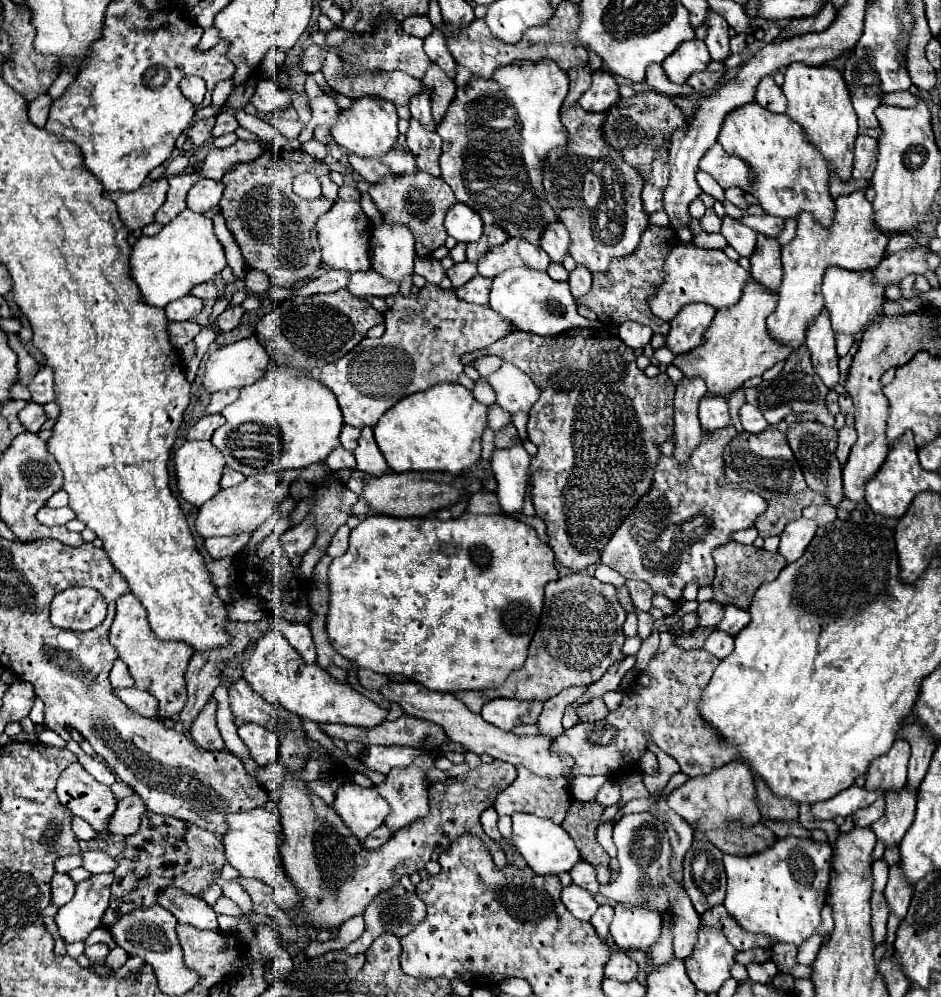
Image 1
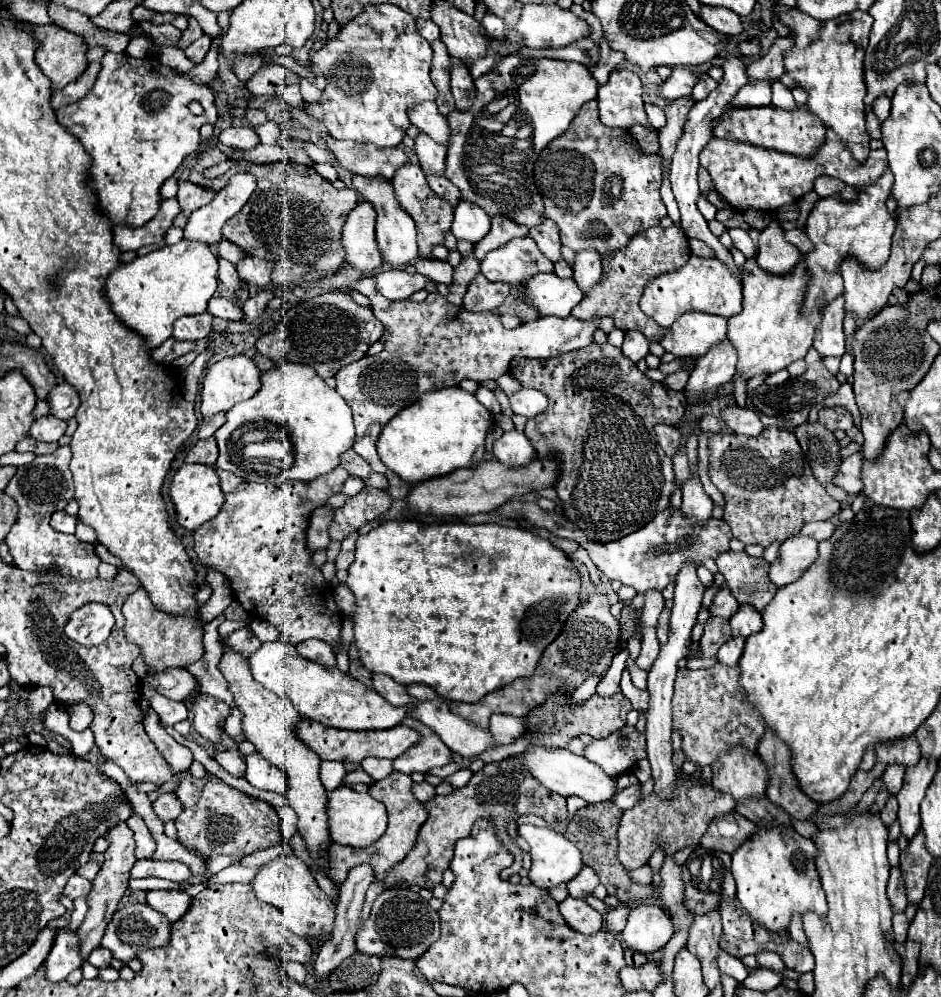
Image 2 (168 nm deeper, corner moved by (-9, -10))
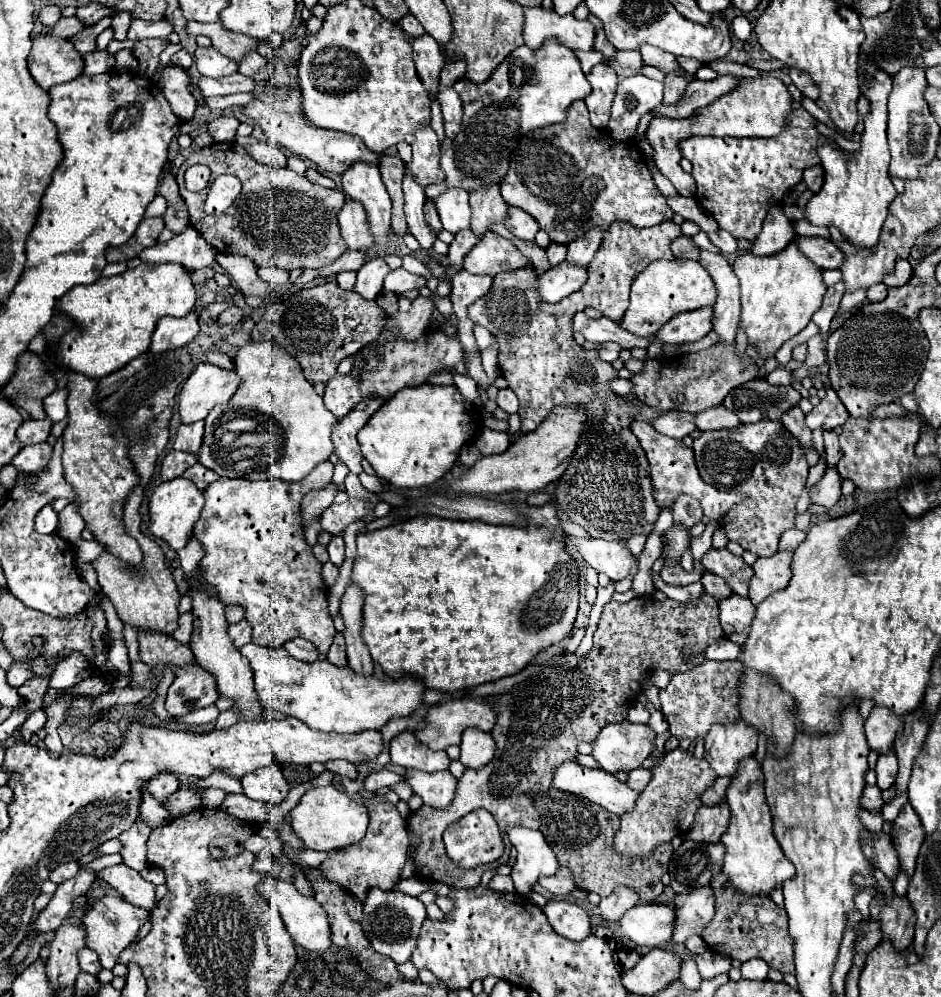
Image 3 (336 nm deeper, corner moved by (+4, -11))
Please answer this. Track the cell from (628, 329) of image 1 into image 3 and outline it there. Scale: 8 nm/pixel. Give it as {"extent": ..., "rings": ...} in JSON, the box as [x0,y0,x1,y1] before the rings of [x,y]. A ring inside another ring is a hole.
{"extent":[599,343,621,363],"rings":[[[605,343],[605,345],[601,345],[601,349],[599,349],[599,357],[601,357],[603,361],[613,363],[615,359],[619,359],[619,351],[621,351],[621,345],[617,345],[617,343]]]}

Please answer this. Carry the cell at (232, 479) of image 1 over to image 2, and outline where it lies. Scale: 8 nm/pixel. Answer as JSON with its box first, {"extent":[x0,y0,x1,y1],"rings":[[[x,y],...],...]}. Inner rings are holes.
{"extent":[214,466,244,492],"rings":[[[214,466],[214,470],[216,470],[218,478],[220,478],[222,492],[230,492],[230,490],[238,488],[238,486],[244,482],[242,478],[238,478],[238,476],[236,476],[236,474],[232,474],[232,472],[224,472],[224,470],[220,470],[220,468],[216,468],[216,466]]]}

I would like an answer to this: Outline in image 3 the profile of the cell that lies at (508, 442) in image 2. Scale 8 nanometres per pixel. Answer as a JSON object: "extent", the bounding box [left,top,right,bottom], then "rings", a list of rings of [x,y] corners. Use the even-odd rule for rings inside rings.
{"extent":[475,427,511,455],"rings":[[[483,427],[475,439],[475,445],[481,451],[481,455],[497,455],[505,453],[505,449],[511,445],[511,437],[509,433],[499,433]]]}

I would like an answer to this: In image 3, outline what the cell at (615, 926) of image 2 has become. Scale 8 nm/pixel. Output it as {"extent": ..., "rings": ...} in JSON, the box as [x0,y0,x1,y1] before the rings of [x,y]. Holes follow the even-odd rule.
{"extent":[599,887,639,923],"rings":[[[617,887],[609,897],[601,899],[601,903],[599,903],[599,911],[601,911],[603,921],[607,921],[607,923],[619,921],[623,917],[623,913],[627,909],[631,909],[637,901],[639,901],[639,897],[633,889]]]}

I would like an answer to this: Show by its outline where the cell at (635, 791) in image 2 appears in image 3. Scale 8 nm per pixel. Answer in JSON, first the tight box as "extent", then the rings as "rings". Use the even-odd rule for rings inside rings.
{"extent":[627,767,651,793],"rings":[[[639,767],[639,769],[633,769],[633,771],[629,771],[629,777],[627,777],[627,787],[631,787],[633,791],[637,791],[637,793],[641,793],[643,789],[645,789],[645,785],[649,783],[649,779],[651,779],[651,771],[649,769],[643,769],[643,767]]]}

